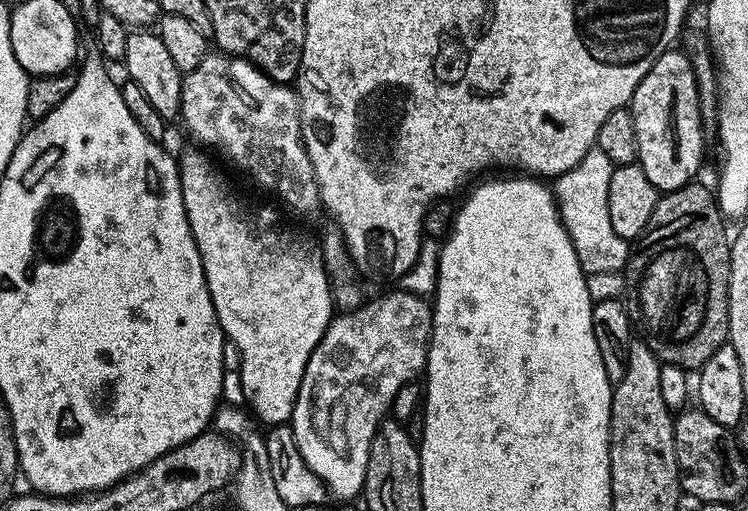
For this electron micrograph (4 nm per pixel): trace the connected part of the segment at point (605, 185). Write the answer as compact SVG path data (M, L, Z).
M593 146L589 152L570 170L555 177L554 195L556 207L560 209L560 221L568 232L570 242L578 254L578 262L589 277L604 276L607 272L620 272L629 267L629 241L614 234L610 226L610 178L614 165L602 150Z

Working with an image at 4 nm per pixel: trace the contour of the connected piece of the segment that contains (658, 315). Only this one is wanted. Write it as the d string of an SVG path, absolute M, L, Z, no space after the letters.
M700 183L683 184L678 190L665 192L657 199L648 228L638 241L639 247L641 246L640 253L637 256L635 253L630 264L630 272L636 275L636 304L640 307L641 318L644 319L645 334L643 335L646 337L650 350L661 362L673 364L685 370L699 370L706 362L706 358L710 358L710 354L714 354L714 350L721 348L728 339L728 283L730 282L730 258L732 257L730 236L729 233L724 233L726 220L720 214L713 189L709 185L707 188L706 185Z

